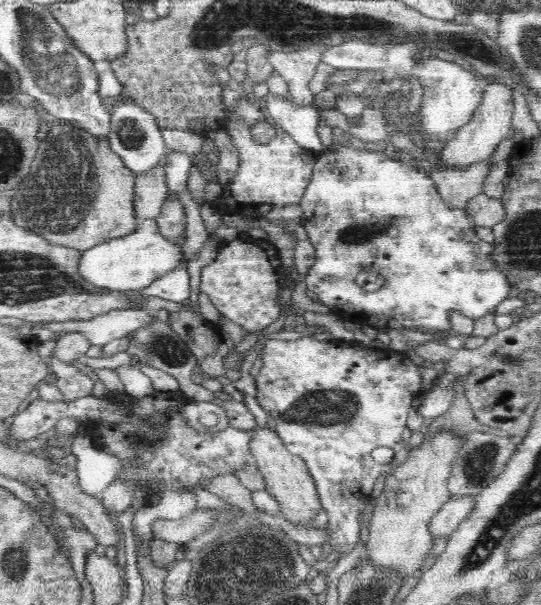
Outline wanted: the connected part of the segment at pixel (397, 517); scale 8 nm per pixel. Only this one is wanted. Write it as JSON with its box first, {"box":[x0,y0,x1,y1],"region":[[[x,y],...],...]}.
{"box":[366,432,466,583],"region":[[[450,432],[425,437],[423,444],[412,449],[407,459],[387,477],[384,491],[372,501],[366,522],[368,557],[374,568],[394,570],[405,583],[406,577],[414,575],[424,565],[434,545],[428,524],[437,509],[450,500],[447,481],[451,463],[458,459],[464,443],[466,436],[454,436]]]}

